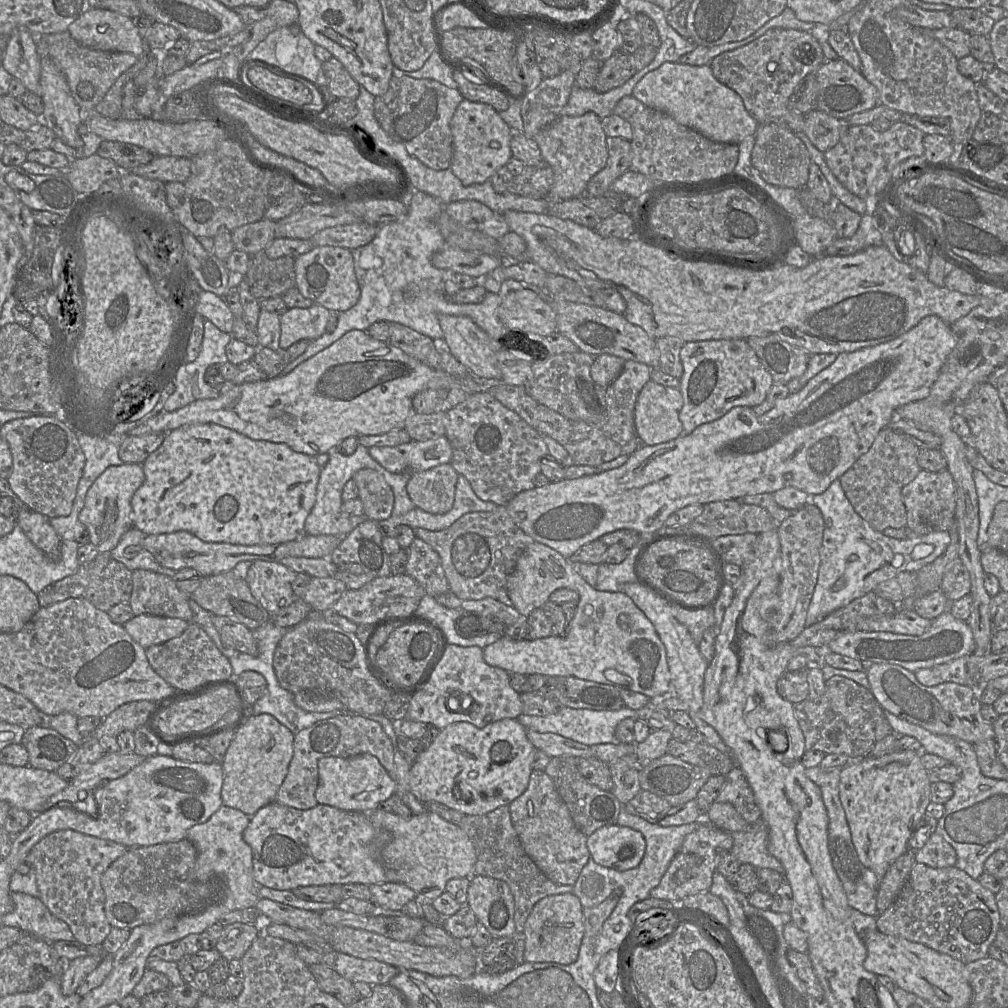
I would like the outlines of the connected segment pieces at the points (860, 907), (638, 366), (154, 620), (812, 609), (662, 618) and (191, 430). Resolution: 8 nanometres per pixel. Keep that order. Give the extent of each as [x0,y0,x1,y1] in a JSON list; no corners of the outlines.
[[805,766,880,917],[563,360,652,466],[123,614,189,649],[806,479,950,627],[622,581,731,756],[131,423,322,545]]

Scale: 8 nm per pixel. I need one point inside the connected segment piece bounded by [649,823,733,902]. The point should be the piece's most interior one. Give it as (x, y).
(690, 872)

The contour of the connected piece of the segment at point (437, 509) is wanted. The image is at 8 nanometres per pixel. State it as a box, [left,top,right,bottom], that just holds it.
[407,463,458,514]

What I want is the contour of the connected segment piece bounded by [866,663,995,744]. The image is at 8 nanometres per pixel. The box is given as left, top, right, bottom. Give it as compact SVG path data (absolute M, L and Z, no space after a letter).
M873 663L866 673L870 690L883 710L936 735L953 736L971 744L995 739L993 726L981 714L976 689L953 682L924 686L913 672L890 663Z

